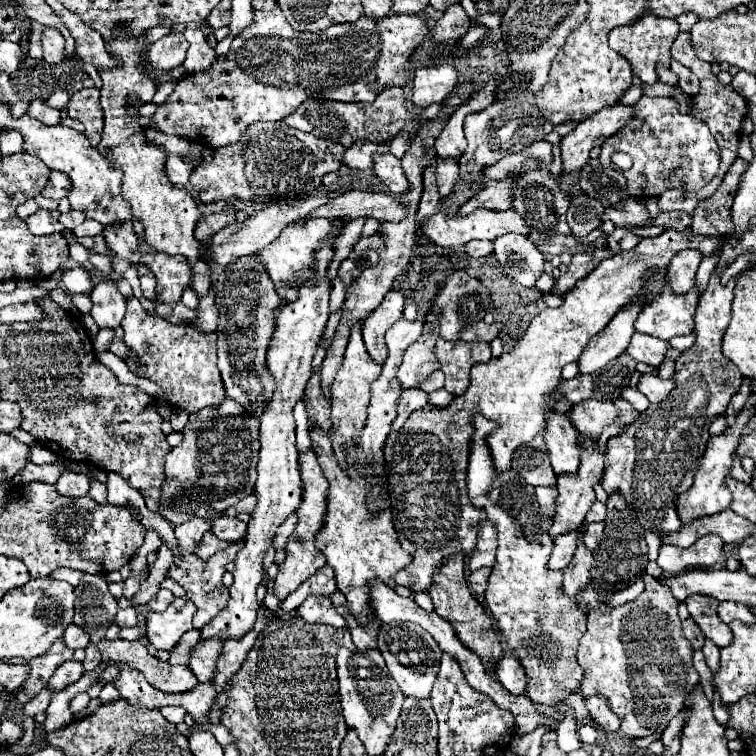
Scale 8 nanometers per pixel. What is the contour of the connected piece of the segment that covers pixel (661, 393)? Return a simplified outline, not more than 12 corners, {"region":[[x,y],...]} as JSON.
{"region":[[654,374],[640,378],[638,390],[652,402],[662,402],[674,388],[672,380]]}

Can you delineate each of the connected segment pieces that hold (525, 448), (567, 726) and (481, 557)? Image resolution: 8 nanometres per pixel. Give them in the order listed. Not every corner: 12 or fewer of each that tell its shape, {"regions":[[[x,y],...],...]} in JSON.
{"regions":[[[542,434],[516,448],[512,470],[556,486]],[[564,714],[557,743],[565,753],[580,749],[577,721]],[[484,520],[468,568],[494,566],[496,528]]]}

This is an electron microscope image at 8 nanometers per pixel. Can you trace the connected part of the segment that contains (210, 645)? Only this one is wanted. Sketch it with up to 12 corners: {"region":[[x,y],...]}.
{"region":[[204,640],[192,648],[188,668],[198,682],[212,680],[222,642]]}

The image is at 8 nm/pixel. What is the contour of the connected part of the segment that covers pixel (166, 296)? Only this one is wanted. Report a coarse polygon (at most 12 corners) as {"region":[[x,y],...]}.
{"region":[[144,254],[156,302],[180,302],[192,270],[184,258]]}

